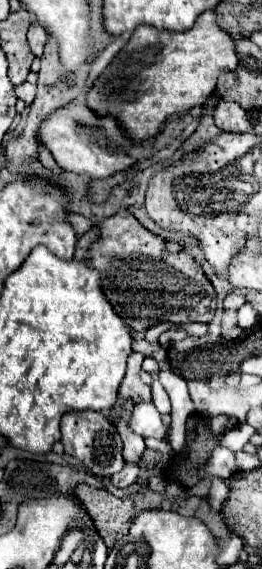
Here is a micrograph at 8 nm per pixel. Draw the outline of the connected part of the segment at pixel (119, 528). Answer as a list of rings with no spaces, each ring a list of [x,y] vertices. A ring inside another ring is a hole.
[[[78,486],[76,498],[82,508],[90,514],[98,534],[110,548],[122,536],[128,534],[132,520],[150,508],[162,506],[162,496],[156,492],[146,492],[134,498],[116,498],[108,490],[94,490],[90,486]]]

